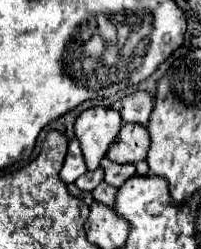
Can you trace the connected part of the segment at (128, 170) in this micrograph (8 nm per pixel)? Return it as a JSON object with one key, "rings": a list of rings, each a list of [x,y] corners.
{"rings":[[[107,164],[105,168],[105,182],[111,186],[123,186],[131,176],[135,176],[135,166],[133,164]]]}

